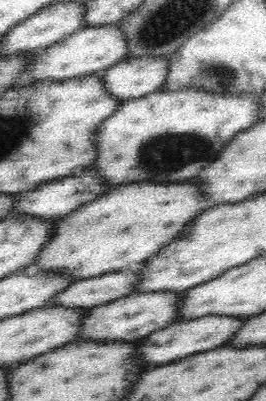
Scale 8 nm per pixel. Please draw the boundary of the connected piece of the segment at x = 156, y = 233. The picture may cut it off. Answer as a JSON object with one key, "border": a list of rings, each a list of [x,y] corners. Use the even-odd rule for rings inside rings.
{"border":[[[143,182],[118,187],[57,220],[53,237],[24,271],[61,272],[79,280],[121,270],[137,272],[145,259],[177,239],[197,215],[212,207],[205,201],[199,183]]]}

